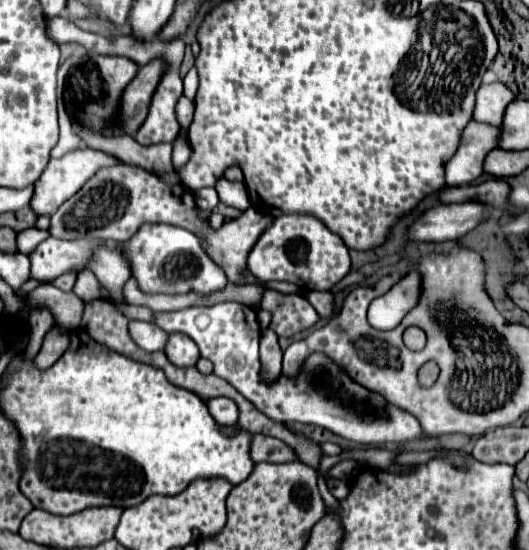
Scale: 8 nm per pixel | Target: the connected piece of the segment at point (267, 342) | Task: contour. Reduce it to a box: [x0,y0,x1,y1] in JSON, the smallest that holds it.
[261,329,281,383]

